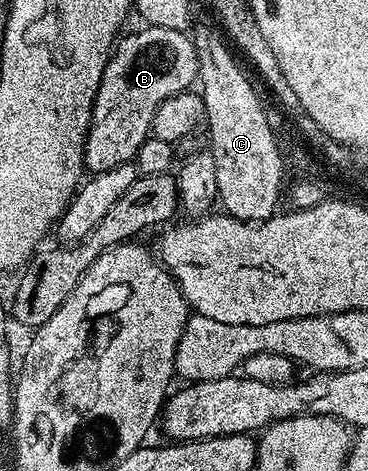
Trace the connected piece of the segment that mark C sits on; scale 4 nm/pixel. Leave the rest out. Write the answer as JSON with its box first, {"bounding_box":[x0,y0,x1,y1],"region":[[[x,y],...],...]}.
{"bounding_box":[192,24,283,223],"region":[[[213,24],[202,25],[192,33],[194,49],[198,52],[198,68],[200,70],[200,94],[206,105],[205,124],[210,125],[209,148],[214,154],[216,163],[216,187],[218,188],[218,201],[223,205],[229,216],[247,223],[261,223],[275,216],[278,200],[283,200],[281,153],[277,147],[275,126],[270,126],[270,117],[258,98],[252,82],[246,78],[244,70],[238,66],[239,58],[232,52],[231,46],[224,40],[223,34]]]}

